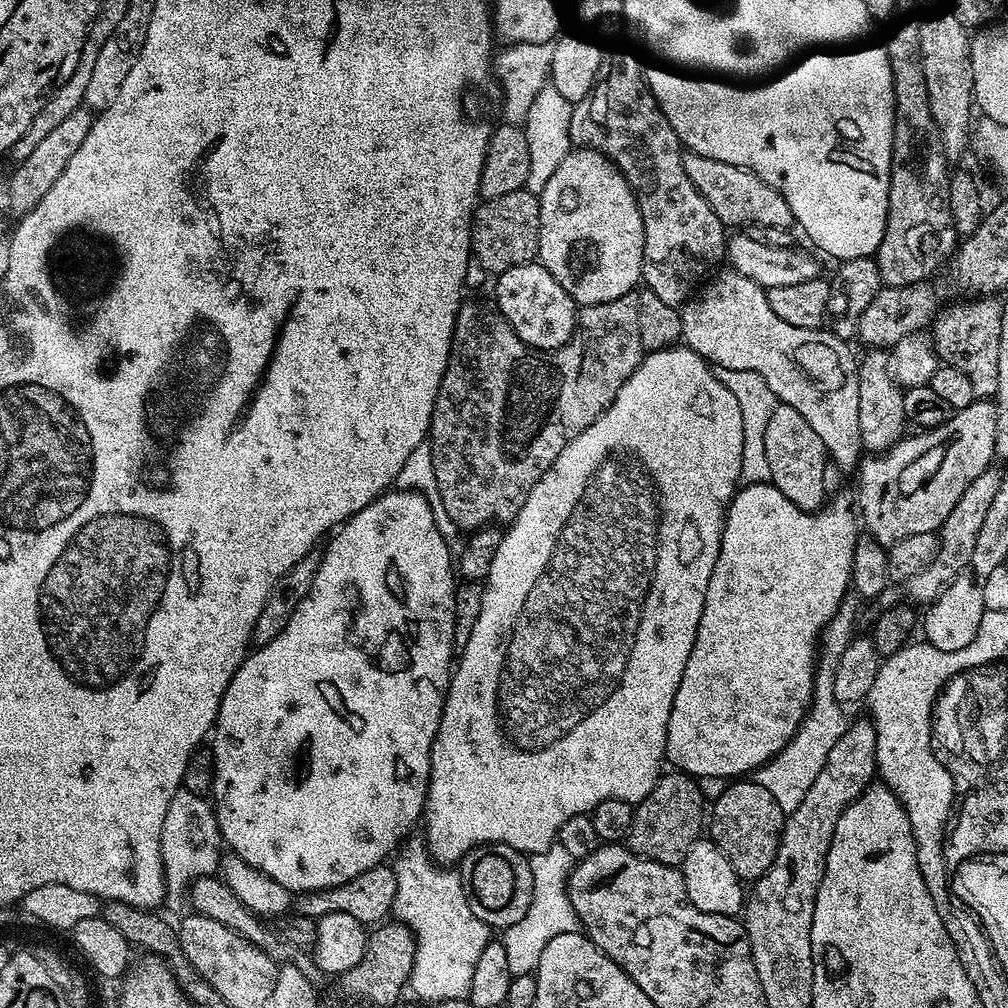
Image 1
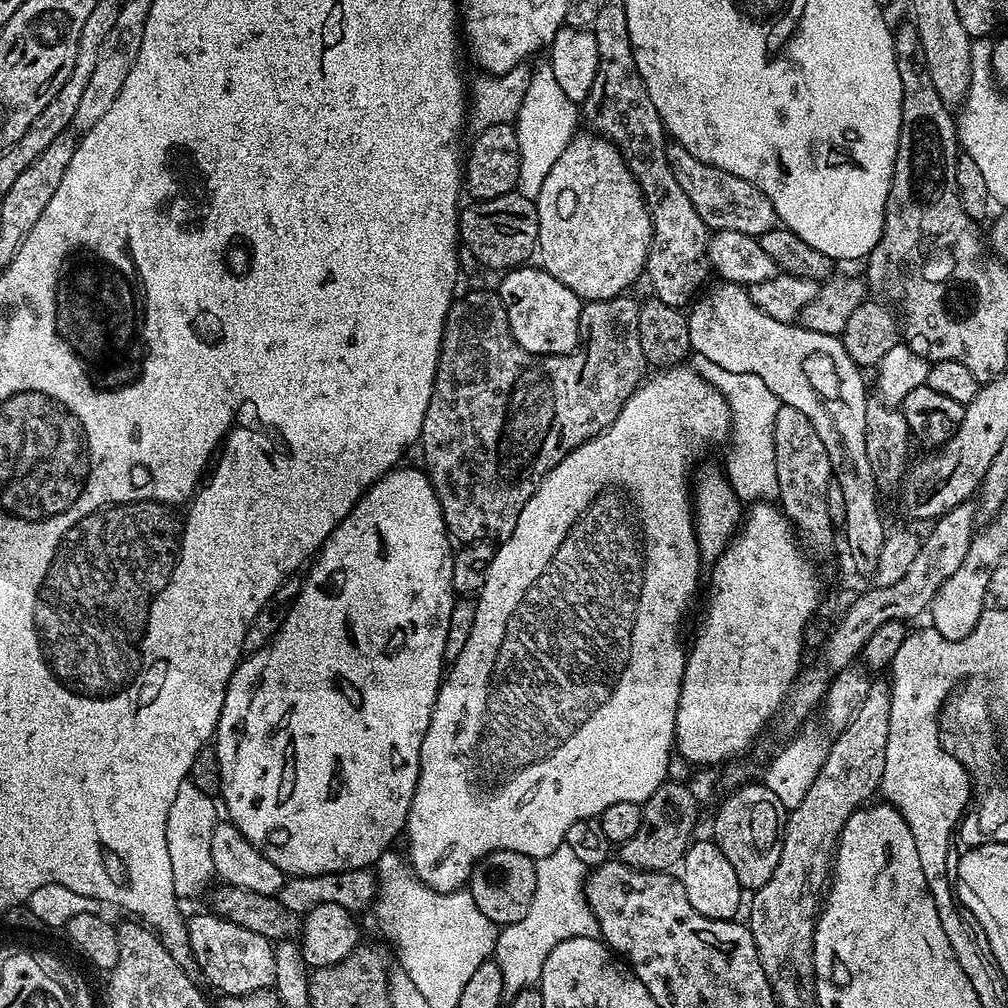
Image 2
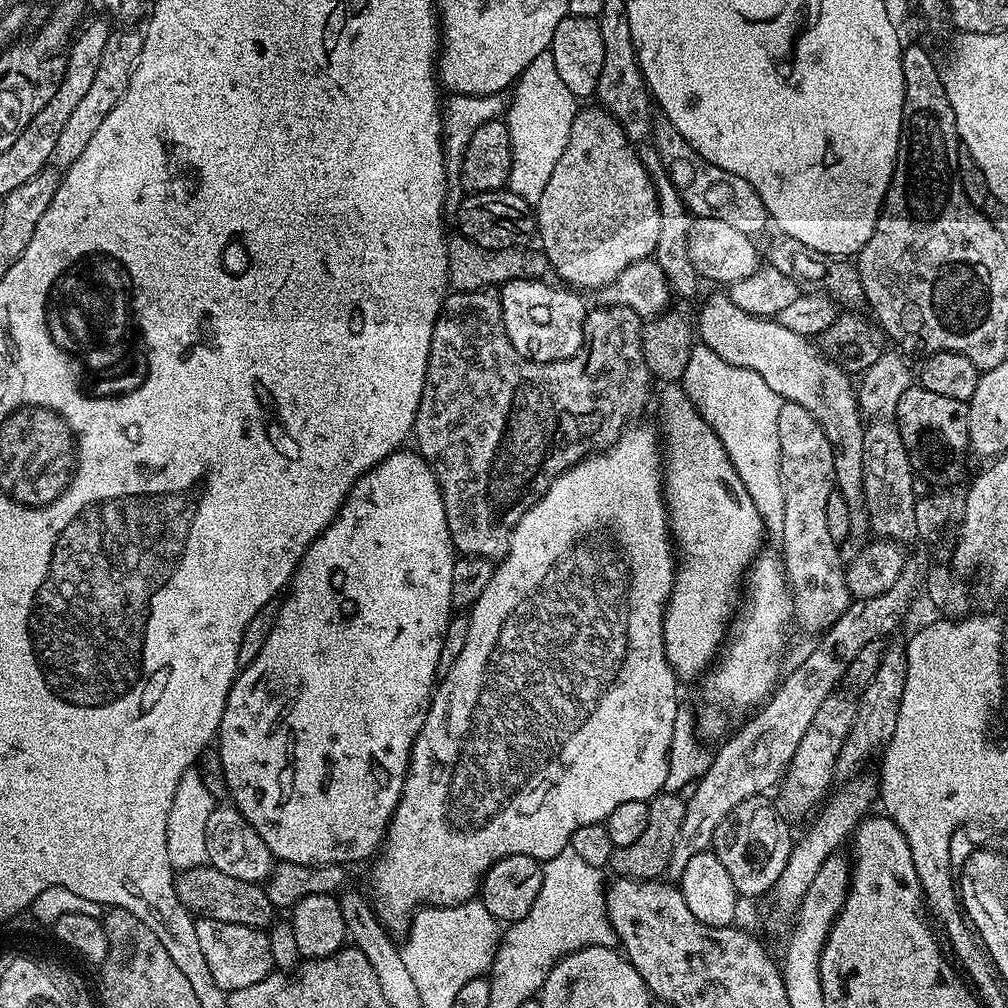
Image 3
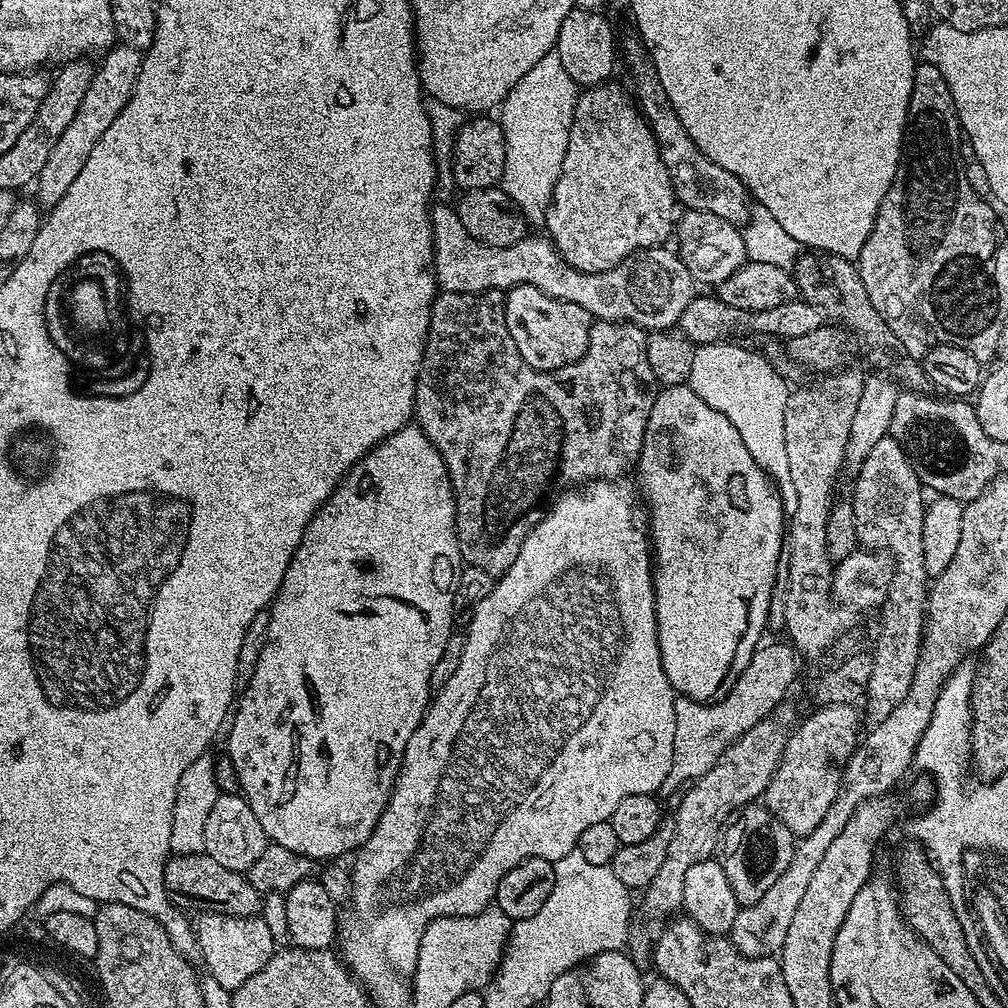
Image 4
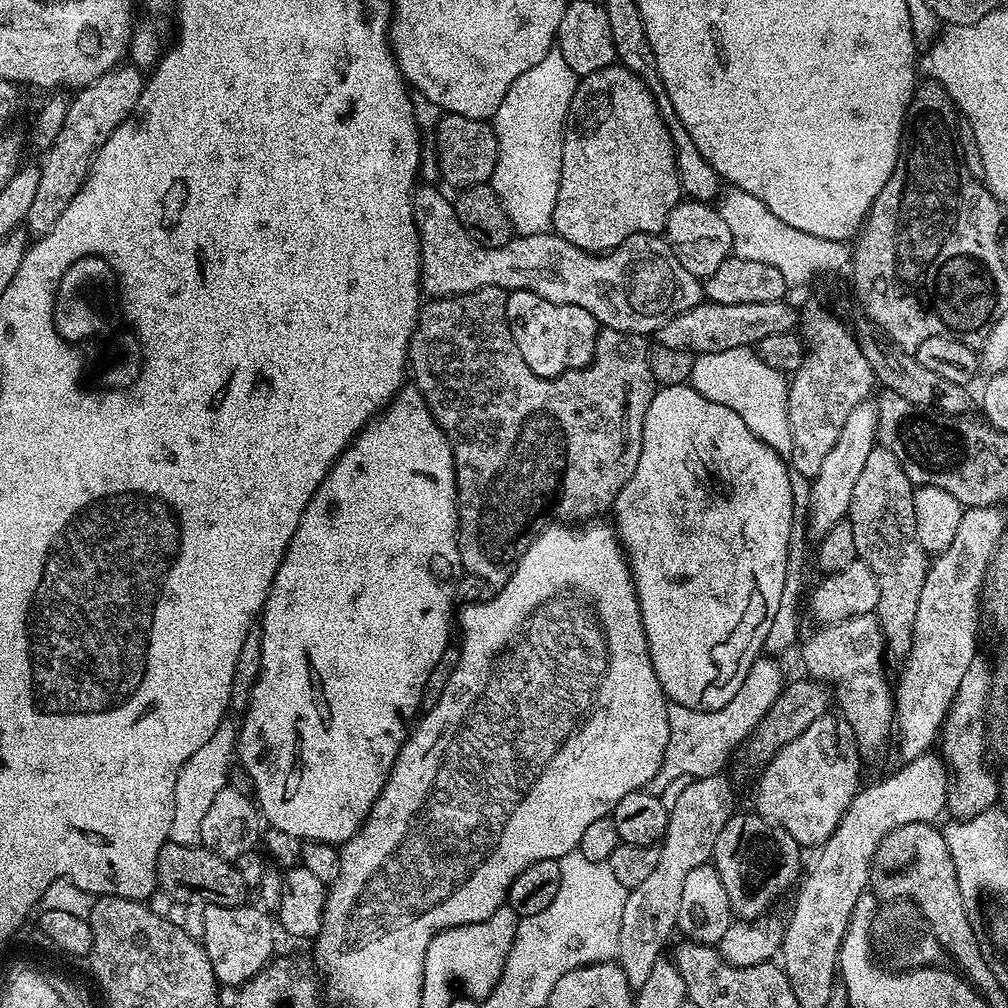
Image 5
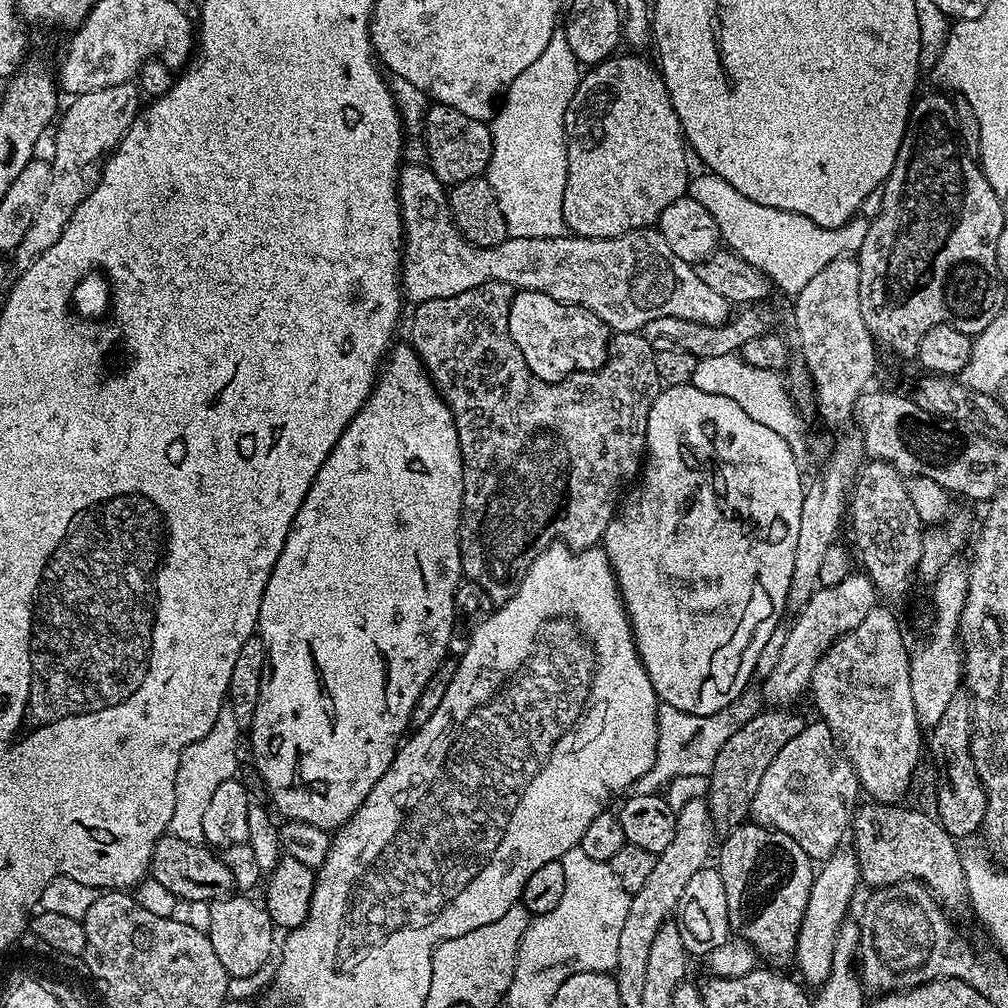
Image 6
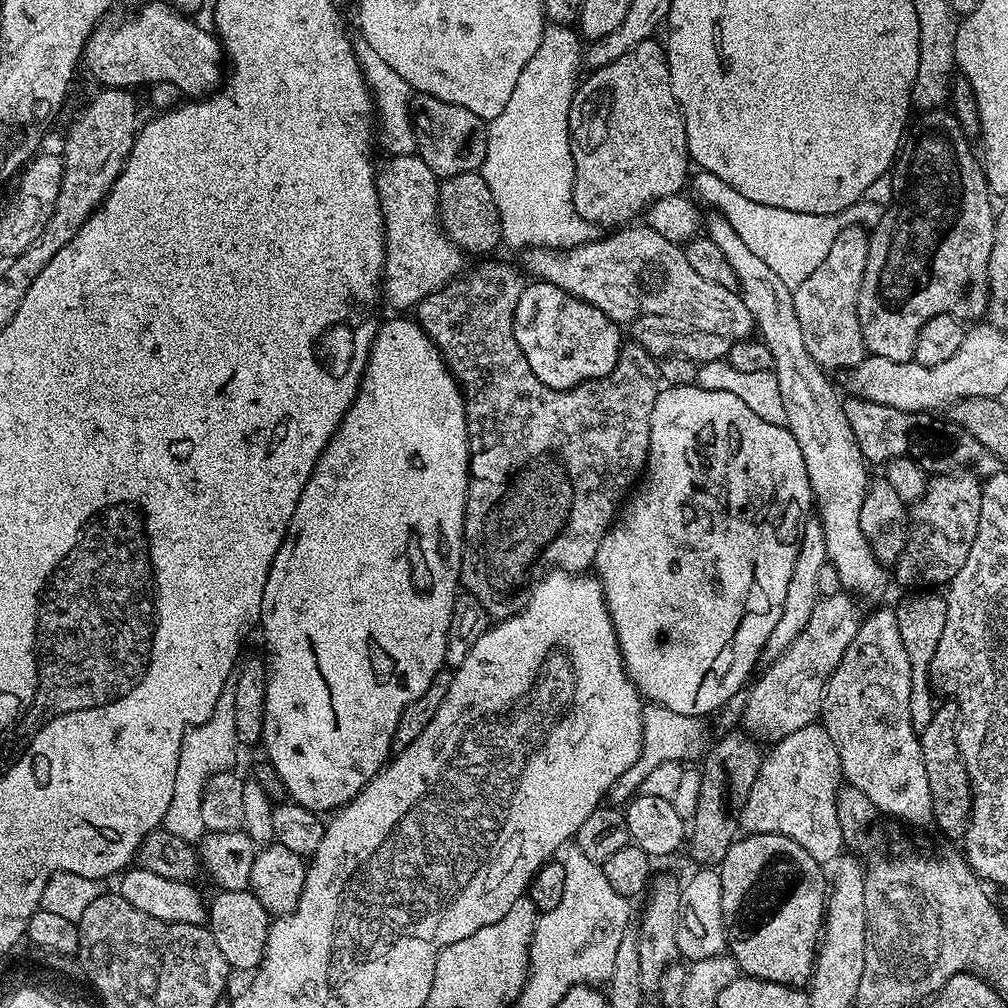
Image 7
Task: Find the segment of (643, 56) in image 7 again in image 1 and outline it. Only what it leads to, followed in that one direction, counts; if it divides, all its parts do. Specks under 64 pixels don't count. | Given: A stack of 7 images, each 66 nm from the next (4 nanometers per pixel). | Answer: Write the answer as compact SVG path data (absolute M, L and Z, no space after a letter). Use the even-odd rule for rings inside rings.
M579 148L569 151L562 162L558 162L558 170L546 182L540 191L540 250L539 263L543 264L550 274L554 274L554 282L570 294L577 305L587 306L614 302L618 298L629 295L637 283L641 283L644 271L644 231L642 230L642 214L636 205L636 196L632 193L625 178L601 152L593 148Z

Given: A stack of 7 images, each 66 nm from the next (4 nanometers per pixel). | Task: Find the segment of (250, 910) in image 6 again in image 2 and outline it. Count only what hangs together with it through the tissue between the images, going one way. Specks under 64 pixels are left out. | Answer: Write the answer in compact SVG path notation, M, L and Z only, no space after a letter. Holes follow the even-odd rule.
M205 914L187 921L190 934L190 946L194 958L198 962L203 979L208 979L216 988L221 988L224 996L245 996L251 992L262 992L271 989L276 983L274 978L274 944L261 934L246 930L246 926L235 925L220 916Z

